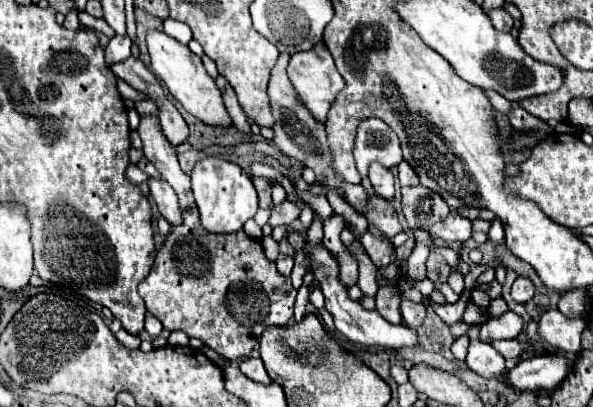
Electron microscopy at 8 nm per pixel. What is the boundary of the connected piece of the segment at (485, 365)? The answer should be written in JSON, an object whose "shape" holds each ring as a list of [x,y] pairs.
{"shape":[[[472,326],[468,332],[472,344],[466,356],[466,366],[484,378],[494,378],[494,374],[502,374],[502,370],[506,370],[506,364],[504,358],[492,348],[492,344],[478,340],[478,328],[480,326]]]}

